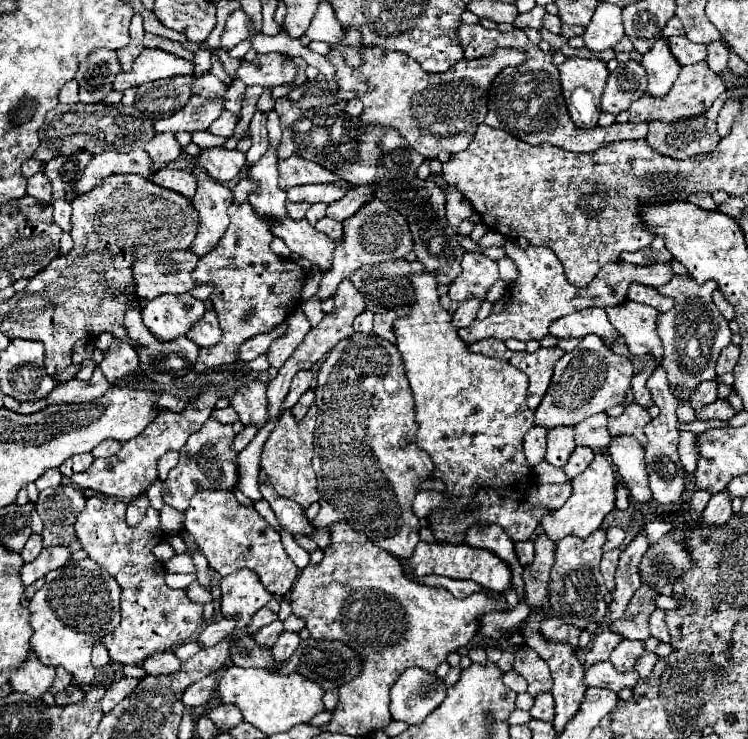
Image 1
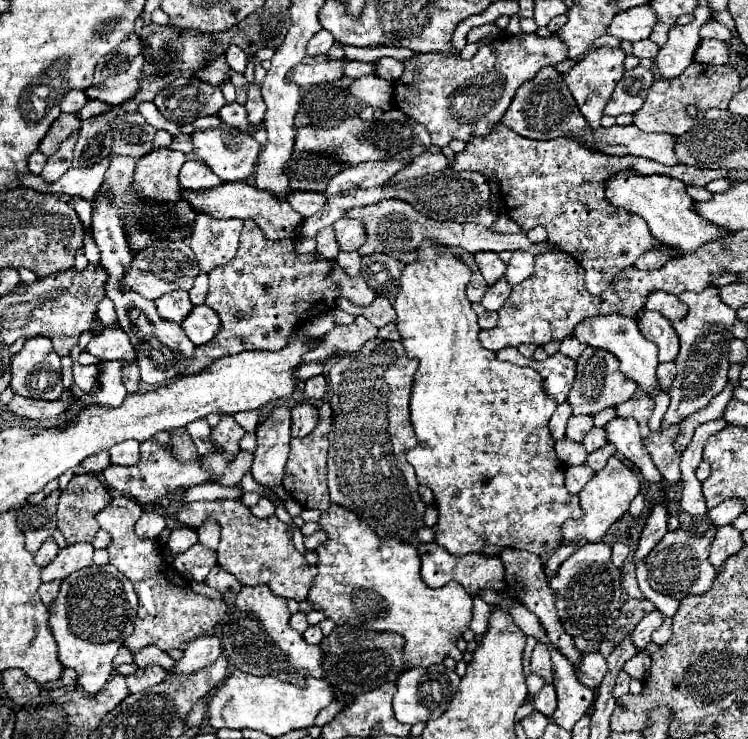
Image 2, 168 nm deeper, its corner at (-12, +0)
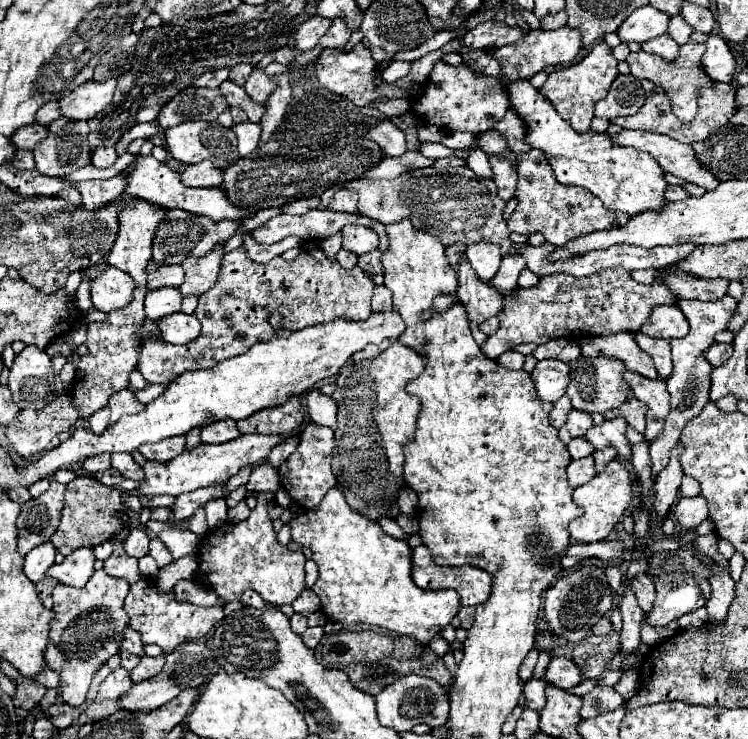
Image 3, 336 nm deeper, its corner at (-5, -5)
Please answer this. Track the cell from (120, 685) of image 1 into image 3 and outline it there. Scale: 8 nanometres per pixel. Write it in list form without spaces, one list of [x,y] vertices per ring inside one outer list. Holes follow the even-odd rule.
[[[143,656],[141,662],[131,670],[131,682],[137,684],[137,682],[141,682],[141,680],[153,678],[155,674],[161,672],[163,664],[165,664],[165,656],[161,656],[161,658],[149,658],[149,656]]]

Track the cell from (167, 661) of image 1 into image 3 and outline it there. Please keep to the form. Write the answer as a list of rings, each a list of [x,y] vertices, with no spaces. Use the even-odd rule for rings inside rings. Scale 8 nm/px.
[[[125,630],[125,638],[121,642],[121,648],[127,650],[129,654],[135,654],[135,656],[145,656],[145,646],[141,644],[141,636],[135,632],[135,630]]]

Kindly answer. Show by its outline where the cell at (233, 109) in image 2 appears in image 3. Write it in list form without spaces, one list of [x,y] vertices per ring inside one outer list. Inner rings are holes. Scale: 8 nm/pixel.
[[[239,122],[239,124],[233,124],[231,130],[235,132],[235,136],[239,140],[239,154],[243,158],[247,158],[249,152],[253,152],[257,148],[257,142],[261,136],[261,126],[253,124],[253,122]]]

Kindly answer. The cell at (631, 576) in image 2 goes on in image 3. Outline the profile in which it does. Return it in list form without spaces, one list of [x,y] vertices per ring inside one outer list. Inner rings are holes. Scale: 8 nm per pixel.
[[[637,574],[637,578],[631,578],[629,582],[635,598],[637,598],[637,604],[641,606],[641,610],[649,612],[651,606],[653,606],[653,600],[655,600],[655,588],[653,588],[653,582],[645,576],[645,574]]]

